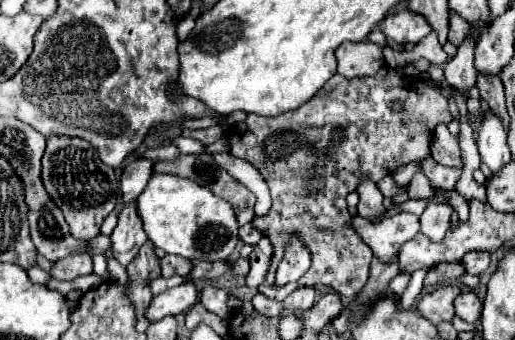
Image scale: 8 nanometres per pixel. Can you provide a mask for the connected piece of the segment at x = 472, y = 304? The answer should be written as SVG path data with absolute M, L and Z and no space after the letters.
M469 291L469 293L461 293L457 299L455 299L455 315L465 319L467 323L477 323L479 319L479 313L481 313L481 299L475 291Z

